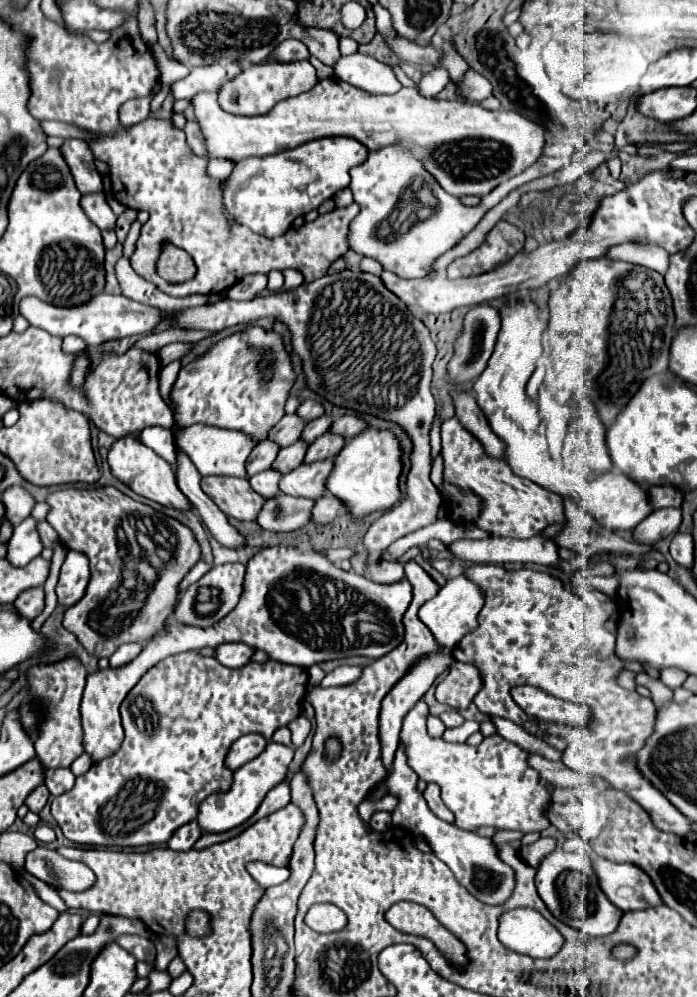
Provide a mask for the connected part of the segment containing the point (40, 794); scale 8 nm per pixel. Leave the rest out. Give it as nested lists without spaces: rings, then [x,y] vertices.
[[[40,785],[40,787],[36,787],[36,789],[26,797],[26,805],[28,805],[30,811],[40,813],[40,811],[44,809],[48,797],[50,797],[50,791],[46,789],[46,785]]]

